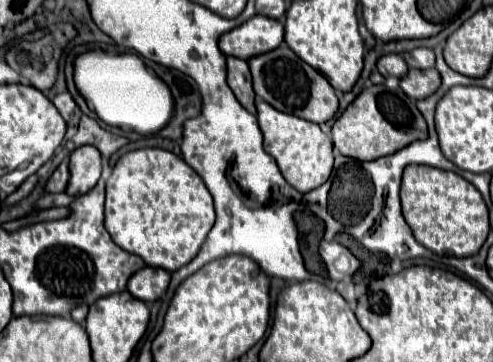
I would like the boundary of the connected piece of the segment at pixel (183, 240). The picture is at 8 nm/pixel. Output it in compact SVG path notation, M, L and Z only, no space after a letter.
M143 148L117 160L105 198L105 228L117 246L141 256L147 266L175 272L197 256L213 224L213 198L181 156L161 148Z

